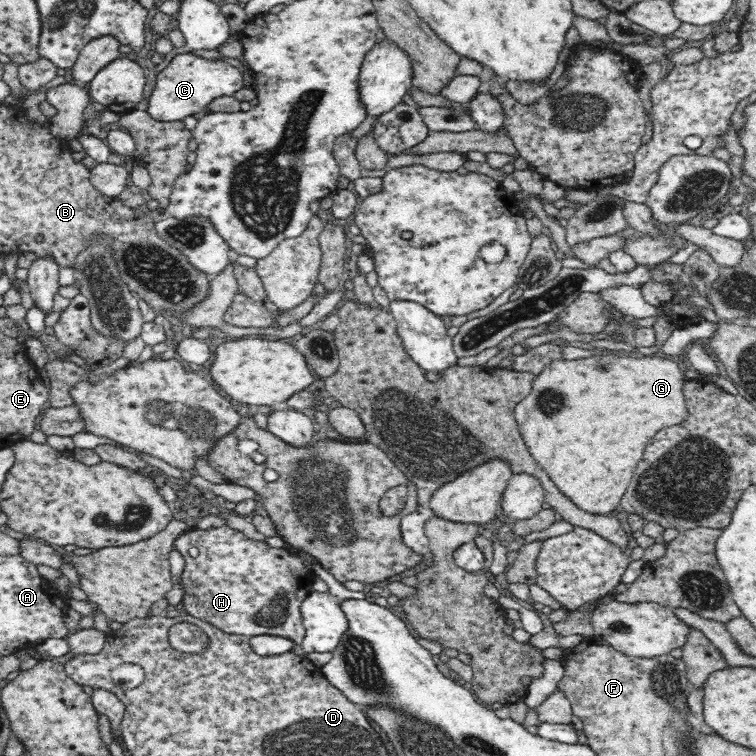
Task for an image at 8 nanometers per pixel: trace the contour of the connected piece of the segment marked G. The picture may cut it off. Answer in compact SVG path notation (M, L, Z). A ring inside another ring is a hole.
M599 354L574 360L562 358L535 375L532 392L515 406L515 419L529 453L556 488L587 513L608 515L626 492L648 440L658 430L680 424L689 415L682 394L685 382L678 363L654 355L630 358Z

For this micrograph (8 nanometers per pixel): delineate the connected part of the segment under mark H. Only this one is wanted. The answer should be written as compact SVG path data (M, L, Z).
M225 524L210 530L193 528L182 533L174 544L186 561L181 602L187 614L228 634L248 638L268 634L301 644L306 628L300 604L311 594L315 579L305 569L303 560L285 549L252 540Z

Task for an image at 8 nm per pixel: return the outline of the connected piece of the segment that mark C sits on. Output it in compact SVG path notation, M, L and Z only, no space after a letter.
M177 51L158 68L156 86L147 112L161 122L183 121L205 110L216 98L234 97L235 92L241 89L244 89L242 70L225 59L204 58L191 52Z

